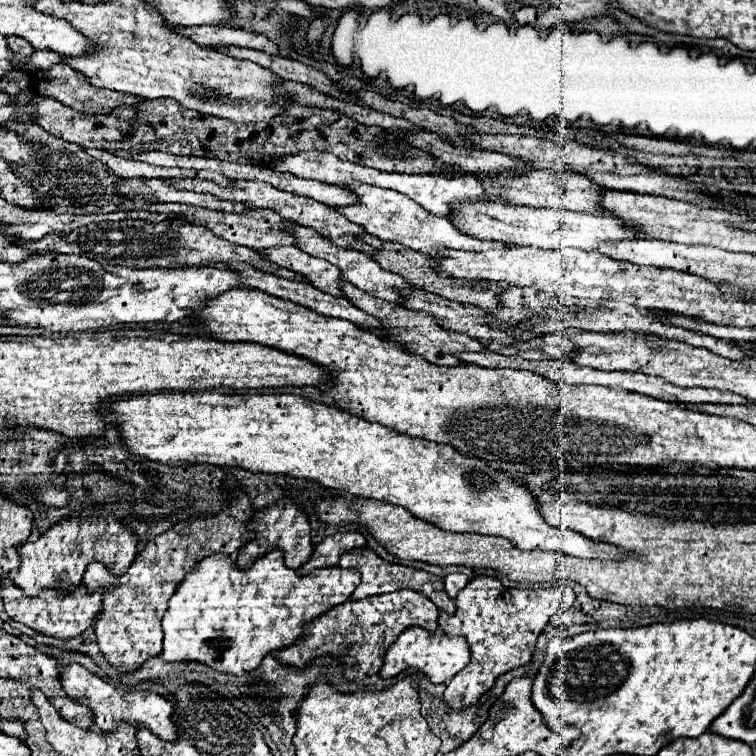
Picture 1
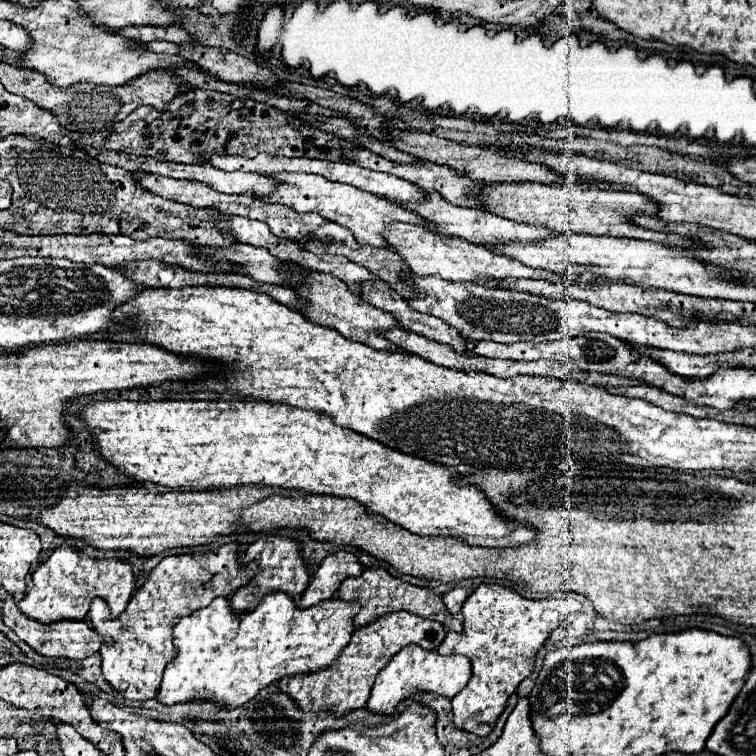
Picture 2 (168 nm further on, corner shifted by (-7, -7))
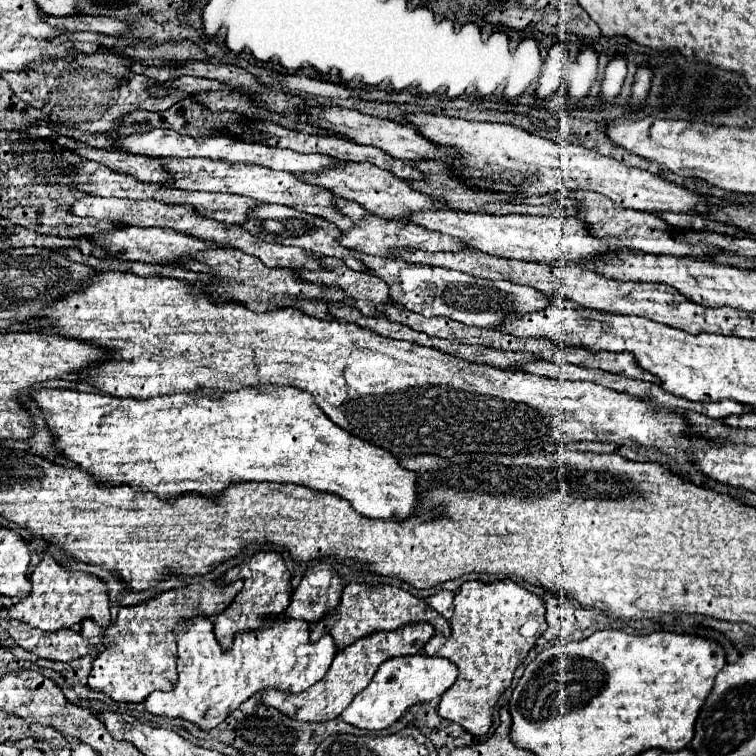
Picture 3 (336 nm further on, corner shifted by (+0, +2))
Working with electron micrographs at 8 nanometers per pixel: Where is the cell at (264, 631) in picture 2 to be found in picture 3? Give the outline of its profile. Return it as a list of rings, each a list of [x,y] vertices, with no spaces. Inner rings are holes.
[[[194,614],[174,628],[178,642],[178,680],[170,692],[152,692],[144,706],[158,716],[178,716],[210,730],[226,720],[244,700],[264,688],[286,692],[302,692],[314,682],[322,680],[328,672],[336,644],[330,634],[318,642],[310,642],[310,624],[292,618],[266,618],[258,630],[240,632],[232,638],[232,648],[222,650],[214,634],[214,624],[208,616]]]

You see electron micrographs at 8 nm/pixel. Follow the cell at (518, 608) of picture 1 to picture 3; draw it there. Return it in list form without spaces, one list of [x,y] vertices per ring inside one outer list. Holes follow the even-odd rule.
[[[470,580],[464,582],[454,598],[454,616],[450,618],[452,634],[446,638],[436,634],[426,646],[424,652],[430,656],[444,656],[458,666],[458,680],[450,686],[446,694],[442,694],[438,714],[446,720],[460,724],[466,732],[474,736],[482,736],[492,726],[492,710],[500,698],[500,694],[512,684],[512,674],[518,664],[526,658],[528,650],[536,644],[538,636],[546,630],[546,606],[540,596],[524,590],[512,580],[498,580],[498,582],[480,582]]]

